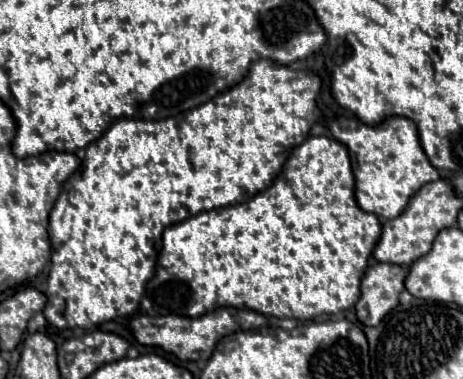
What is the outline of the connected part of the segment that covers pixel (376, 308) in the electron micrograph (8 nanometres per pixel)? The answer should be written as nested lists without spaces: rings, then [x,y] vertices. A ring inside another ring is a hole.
[[[375,262],[361,280],[361,298],[355,304],[357,320],[363,326],[377,326],[383,316],[399,304],[407,270],[393,264]]]

